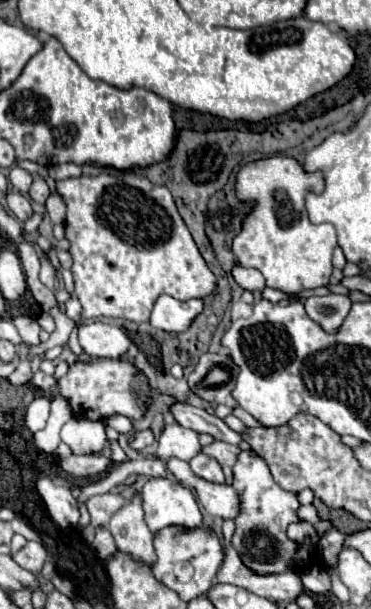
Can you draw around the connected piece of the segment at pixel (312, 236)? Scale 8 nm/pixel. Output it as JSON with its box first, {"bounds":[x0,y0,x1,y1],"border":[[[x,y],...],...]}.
{"bounds":[232,155,336,293],"border":[[[276,155],[270,159],[262,159],[256,163],[250,163],[240,169],[236,177],[236,193],[242,201],[252,201],[254,209],[244,219],[242,231],[234,237],[232,251],[242,267],[254,267],[258,269],[264,279],[266,287],[284,291],[284,293],[298,293],[306,289],[316,289],[322,285],[328,285],[330,273],[332,273],[332,251],[336,247],[336,229],[332,225],[312,225],[304,207],[304,197],[308,189],[314,189],[320,193],[324,189],[324,177],[322,173],[306,173],[302,165],[284,155]]]}

